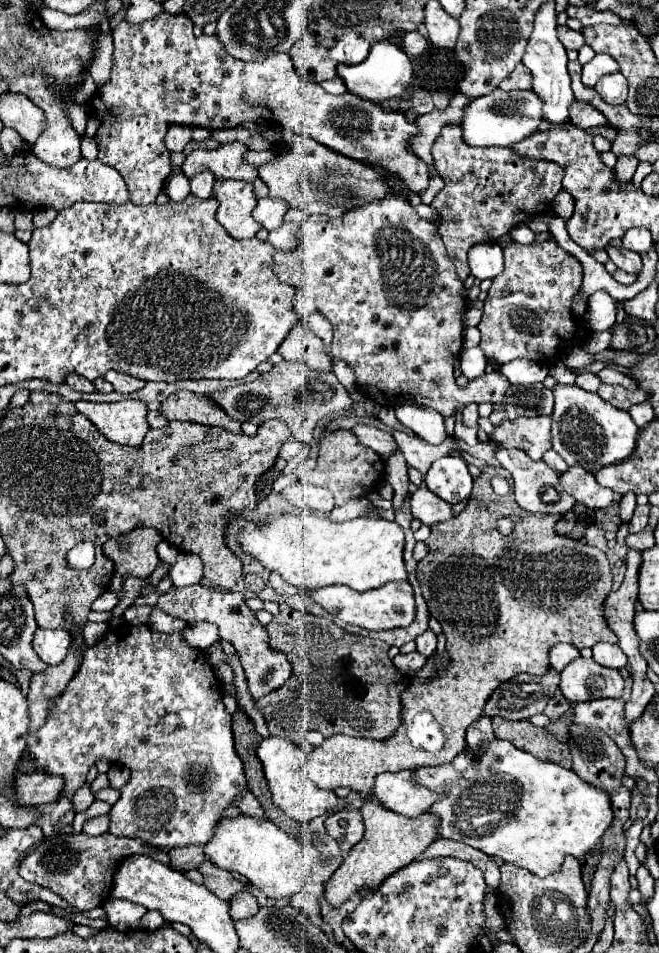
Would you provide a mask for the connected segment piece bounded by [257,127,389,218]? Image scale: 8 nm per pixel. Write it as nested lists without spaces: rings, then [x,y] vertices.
[[[283,127],[280,130],[287,152],[279,154],[273,162],[261,164],[257,168],[259,180],[263,180],[271,190],[271,198],[281,198],[289,206],[299,208],[305,214],[327,214],[331,218],[337,218],[349,210],[361,208],[387,196],[387,180],[371,166],[333,152],[331,148],[315,142],[309,136],[291,134]]]

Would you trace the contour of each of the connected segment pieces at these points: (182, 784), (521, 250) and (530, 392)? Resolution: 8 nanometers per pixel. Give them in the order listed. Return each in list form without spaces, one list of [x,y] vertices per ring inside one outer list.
[[[133,626],[127,628],[125,632],[115,632],[109,630],[103,640],[99,640],[95,646],[85,650],[83,656],[83,664],[79,668],[79,672],[73,676],[73,680],[69,682],[69,686],[65,688],[63,696],[57,698],[57,702],[53,704],[53,708],[49,710],[49,718],[45,722],[43,728],[39,728],[35,734],[29,734],[27,738],[27,748],[31,752],[31,760],[33,764],[51,776],[61,776],[65,780],[63,786],[63,796],[71,798],[85,782],[85,776],[89,772],[89,766],[93,766],[97,760],[107,758],[109,762],[115,764],[123,764],[131,770],[131,778],[129,782],[121,788],[121,798],[117,800],[117,804],[111,806],[109,810],[109,832],[115,836],[125,836],[125,838],[139,838],[143,840],[147,846],[153,848],[177,848],[177,846],[191,846],[191,844],[205,844],[211,840],[213,836],[213,828],[215,824],[221,820],[221,812],[227,806],[235,806],[235,798],[241,796],[241,792],[247,790],[245,784],[245,772],[243,772],[243,764],[233,748],[233,732],[231,732],[231,714],[225,710],[223,702],[221,702],[221,690],[219,690],[219,682],[215,678],[215,672],[207,660],[205,652],[197,652],[195,648],[189,648],[183,642],[181,632],[177,634],[159,634],[155,630],[151,630],[149,626]]]
[[[553,238],[533,246],[511,242],[503,248],[503,256],[505,268],[493,278],[483,318],[477,326],[481,332],[479,346],[485,356],[497,364],[515,358],[549,364],[559,356],[559,350],[583,344],[589,338],[589,330],[571,312],[573,296],[583,280],[579,260],[565,252]]]
[[[511,384],[503,400],[493,406],[491,422],[497,426],[503,420],[515,420],[519,416],[549,416],[553,412],[553,390],[543,384]]]

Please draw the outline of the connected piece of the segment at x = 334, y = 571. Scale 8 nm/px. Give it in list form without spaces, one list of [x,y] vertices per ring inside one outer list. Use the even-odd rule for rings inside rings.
[[[273,514],[267,522],[245,522],[239,530],[237,540],[241,548],[261,562],[267,570],[275,570],[283,576],[285,582],[297,586],[299,590],[313,590],[331,584],[347,584],[357,592],[379,588],[391,580],[407,580],[403,564],[403,530],[383,518],[355,518],[349,522],[331,522],[325,516],[317,514]]]

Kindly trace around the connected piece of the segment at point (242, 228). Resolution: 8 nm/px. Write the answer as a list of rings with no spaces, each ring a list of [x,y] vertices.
[[[217,180],[213,194],[219,200],[217,220],[223,228],[237,240],[253,238],[261,228],[251,216],[257,204],[253,184],[245,180]]]

